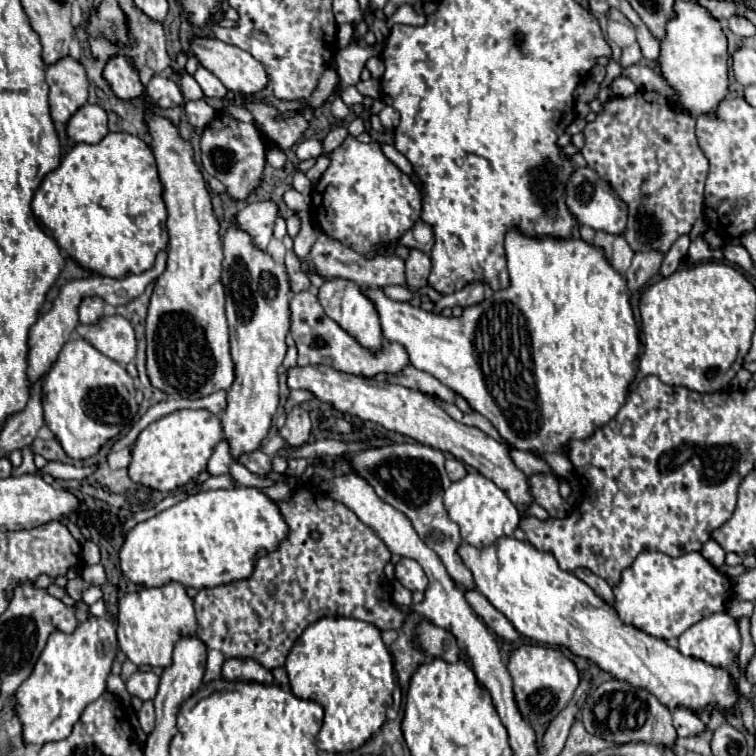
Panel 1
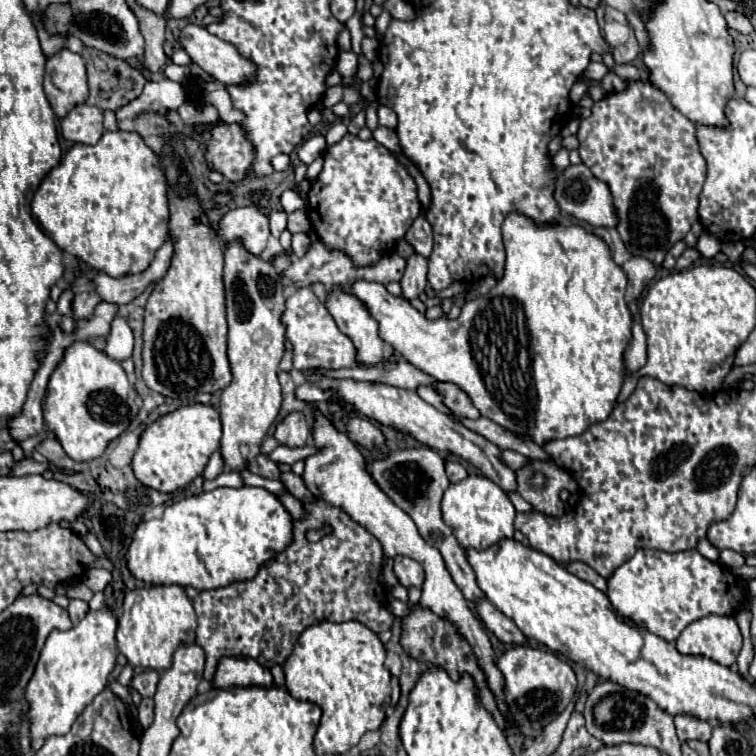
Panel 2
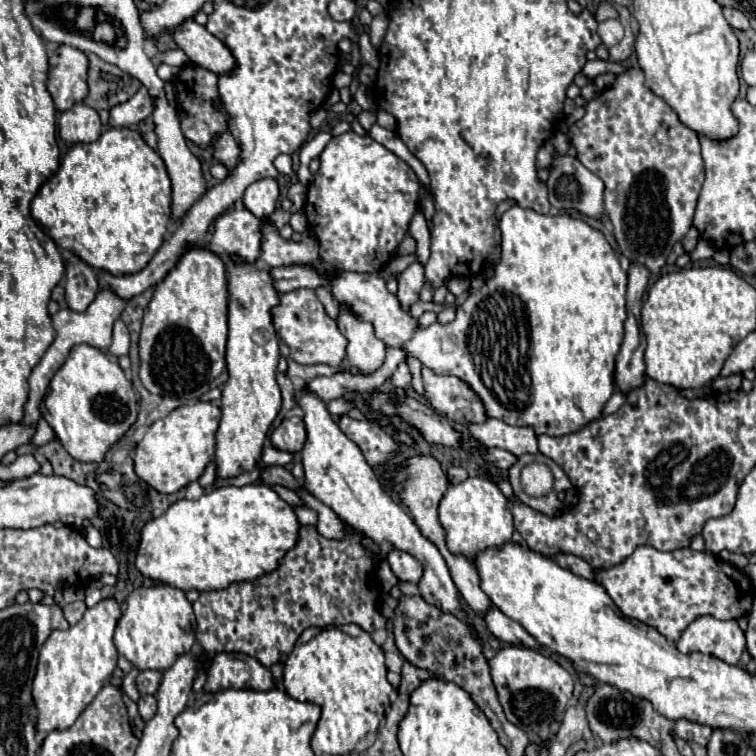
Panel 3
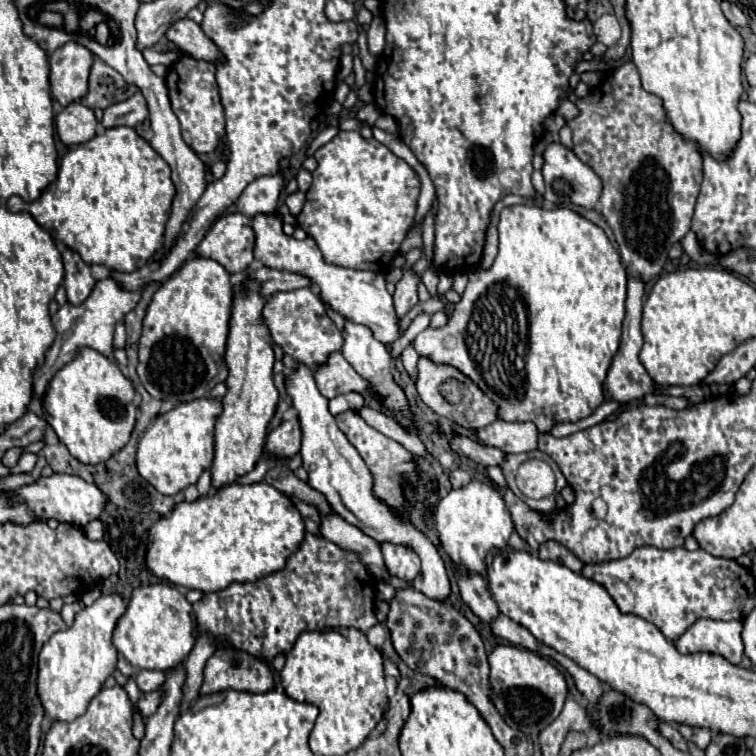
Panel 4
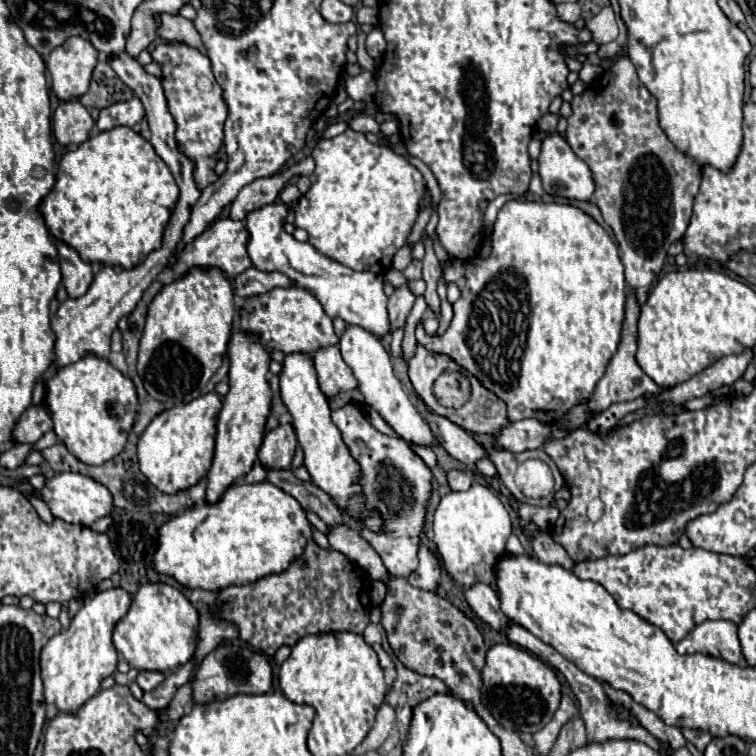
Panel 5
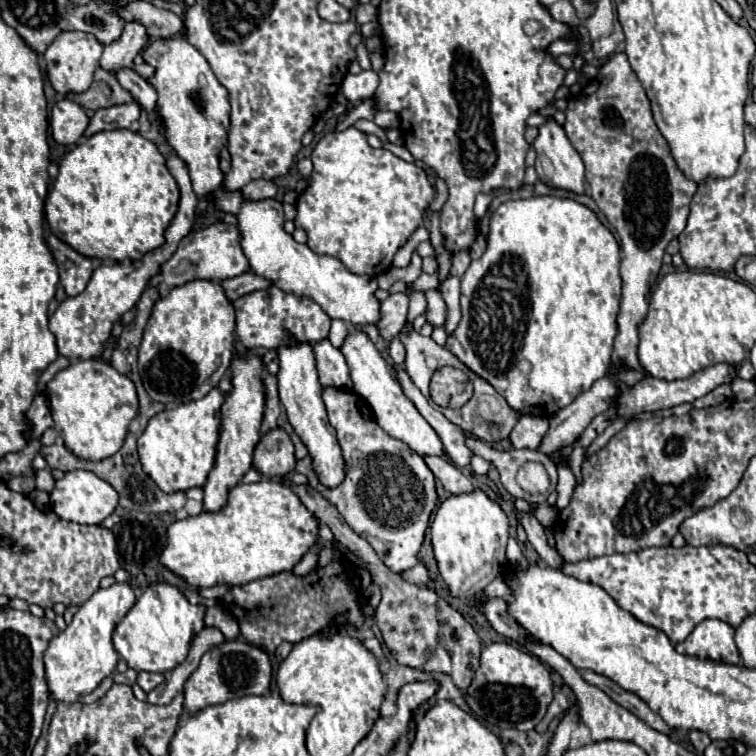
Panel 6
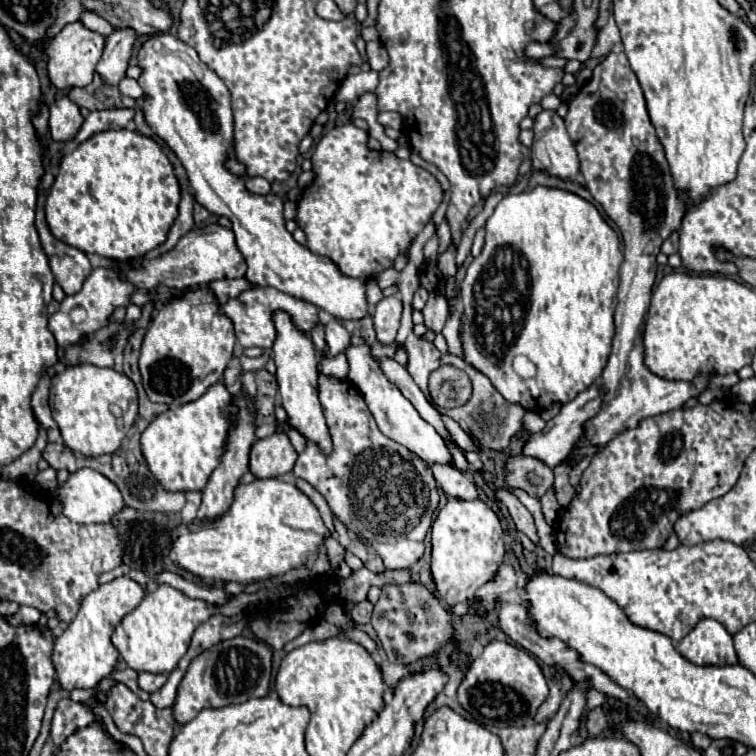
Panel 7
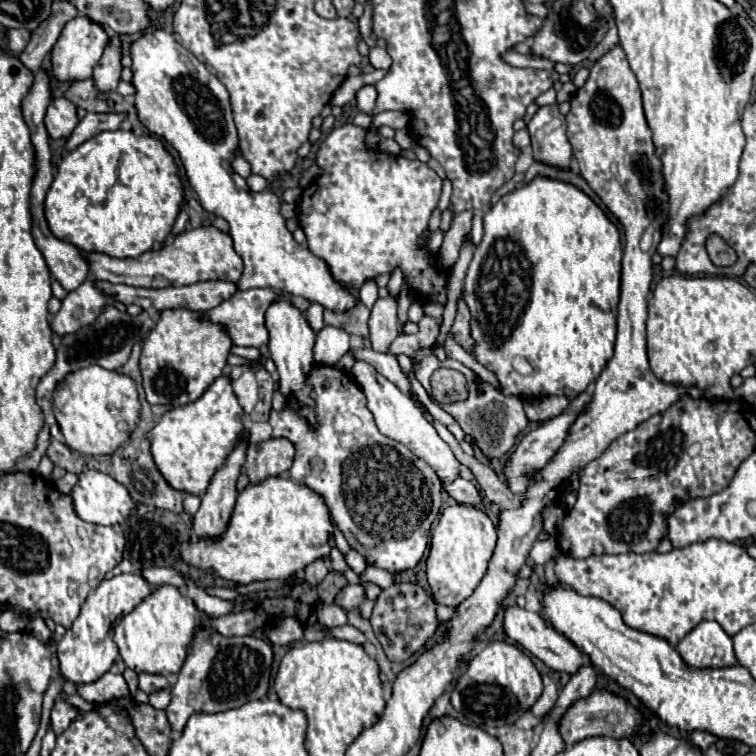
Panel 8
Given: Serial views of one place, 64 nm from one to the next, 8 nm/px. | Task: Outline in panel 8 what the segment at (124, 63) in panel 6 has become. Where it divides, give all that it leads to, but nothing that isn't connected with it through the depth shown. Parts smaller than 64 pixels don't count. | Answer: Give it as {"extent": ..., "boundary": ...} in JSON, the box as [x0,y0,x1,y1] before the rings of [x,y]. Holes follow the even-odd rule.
{"extent":[94,38,122,92],"boundary":[[[112,38],[112,42],[106,46],[100,62],[94,66],[94,86],[100,92],[112,92],[116,90],[118,82],[120,82],[120,72],[122,72],[122,64],[120,64],[120,38]]]}

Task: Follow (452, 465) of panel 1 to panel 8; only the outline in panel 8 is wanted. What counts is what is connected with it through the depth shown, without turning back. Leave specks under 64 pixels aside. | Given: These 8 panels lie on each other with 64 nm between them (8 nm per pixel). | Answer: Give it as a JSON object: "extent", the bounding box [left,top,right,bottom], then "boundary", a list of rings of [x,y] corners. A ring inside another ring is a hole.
{"extent":[442,476,482,506],"boundary":[[[460,476],[454,482],[442,482],[442,486],[458,504],[468,504],[468,506],[480,506],[482,504],[482,496],[480,496],[478,488],[472,482],[462,480]]]}

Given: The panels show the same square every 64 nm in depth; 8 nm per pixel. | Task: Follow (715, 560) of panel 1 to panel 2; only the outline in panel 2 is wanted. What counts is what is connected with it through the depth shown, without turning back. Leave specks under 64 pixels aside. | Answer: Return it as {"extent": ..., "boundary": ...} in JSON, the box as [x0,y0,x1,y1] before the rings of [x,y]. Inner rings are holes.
{"extent":[696,538,718,562],"boundary":[[[700,538],[698,540],[698,544],[696,544],[696,550],[702,554],[702,556],[706,556],[708,560],[712,560],[712,562],[718,562],[718,550],[706,540],[706,538]]]}

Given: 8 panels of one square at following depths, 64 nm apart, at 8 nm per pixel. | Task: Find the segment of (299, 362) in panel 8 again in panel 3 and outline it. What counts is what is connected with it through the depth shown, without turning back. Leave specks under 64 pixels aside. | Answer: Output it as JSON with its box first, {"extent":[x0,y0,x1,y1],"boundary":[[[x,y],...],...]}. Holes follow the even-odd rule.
{"extent":[296,390,466,620],"boundary":[[[300,390],[296,398],[298,406],[304,410],[302,420],[306,424],[306,444],[300,452],[306,472],[304,488],[318,500],[322,500],[326,506],[330,506],[346,524],[350,524],[352,528],[360,530],[362,534],[374,540],[380,546],[384,560],[388,552],[395,548],[408,551],[420,560],[424,566],[422,586],[418,588],[420,596],[426,602],[438,606],[442,612],[450,612],[460,620],[466,620],[466,614],[458,604],[458,590],[450,578],[448,566],[438,548],[428,538],[422,536],[414,520],[384,490],[380,478],[368,466],[360,448],[336,426],[330,412],[326,410],[326,404],[310,390]]]}

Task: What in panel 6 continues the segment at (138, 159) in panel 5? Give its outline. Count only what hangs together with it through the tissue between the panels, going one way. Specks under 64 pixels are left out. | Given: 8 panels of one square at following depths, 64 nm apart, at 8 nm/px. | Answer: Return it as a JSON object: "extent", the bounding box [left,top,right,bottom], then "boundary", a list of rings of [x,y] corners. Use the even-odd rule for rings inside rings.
{"extent":[46,130,178,262],"boundary":[[[110,130],[82,140],[62,158],[60,172],[46,198],[46,220],[56,238],[88,258],[110,258],[116,262],[140,260],[146,252],[164,244],[164,232],[176,214],[178,200],[178,184],[158,146],[138,132]]]}

